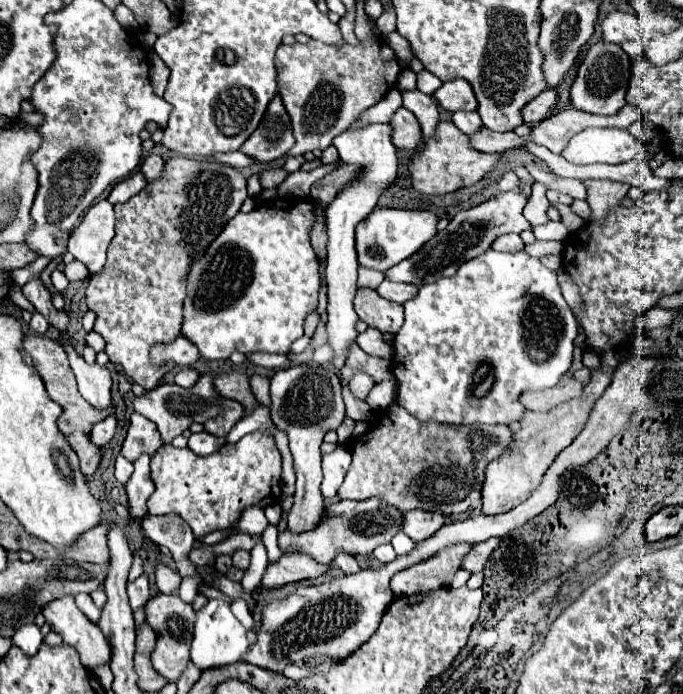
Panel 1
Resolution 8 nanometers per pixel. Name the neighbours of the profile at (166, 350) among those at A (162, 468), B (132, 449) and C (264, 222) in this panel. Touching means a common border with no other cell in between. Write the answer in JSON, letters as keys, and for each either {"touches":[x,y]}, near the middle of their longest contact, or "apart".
{"A":"apart","B":"apart","C":{"touches":[192,343]}}

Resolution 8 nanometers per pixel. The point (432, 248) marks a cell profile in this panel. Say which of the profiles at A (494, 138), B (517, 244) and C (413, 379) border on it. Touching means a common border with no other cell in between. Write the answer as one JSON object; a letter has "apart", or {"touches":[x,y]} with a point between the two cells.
{"A":"apart","B":{"touches":[503,235]},"C":{"touches":[457,269]}}

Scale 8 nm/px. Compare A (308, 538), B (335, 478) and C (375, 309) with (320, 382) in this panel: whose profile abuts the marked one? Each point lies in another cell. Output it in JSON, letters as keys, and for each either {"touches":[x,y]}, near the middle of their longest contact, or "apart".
{"A":{"touches":[309,529]},"B":{"touches":[321,479]},"C":"apart"}

